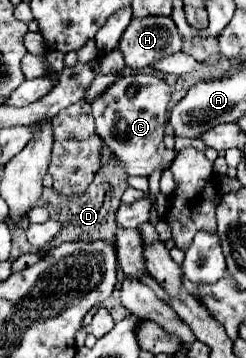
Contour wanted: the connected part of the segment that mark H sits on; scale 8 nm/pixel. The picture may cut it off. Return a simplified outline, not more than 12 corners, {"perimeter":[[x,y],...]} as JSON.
{"perimeter":[[167,16],[131,20],[119,42],[141,70],[181,52]]}

